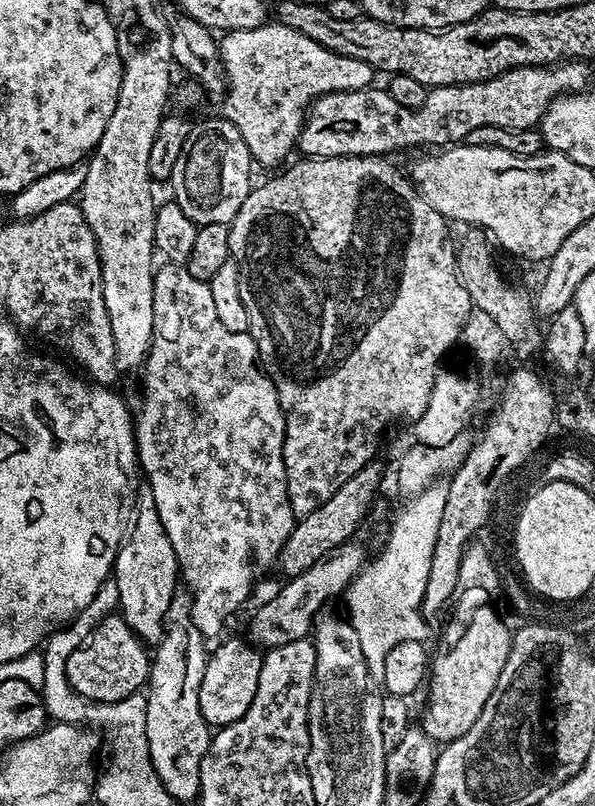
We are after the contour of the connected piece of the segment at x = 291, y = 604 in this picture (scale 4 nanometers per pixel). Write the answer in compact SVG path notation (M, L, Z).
M349 542L330 550L310 570L291 577L280 588L277 596L272 596L252 616L248 624L247 639L257 649L267 650L286 646L286 642L303 640L311 633L313 623L320 615L327 600L332 600L336 595L347 593L349 584L356 579L356 576L365 567L364 548L357 542Z

